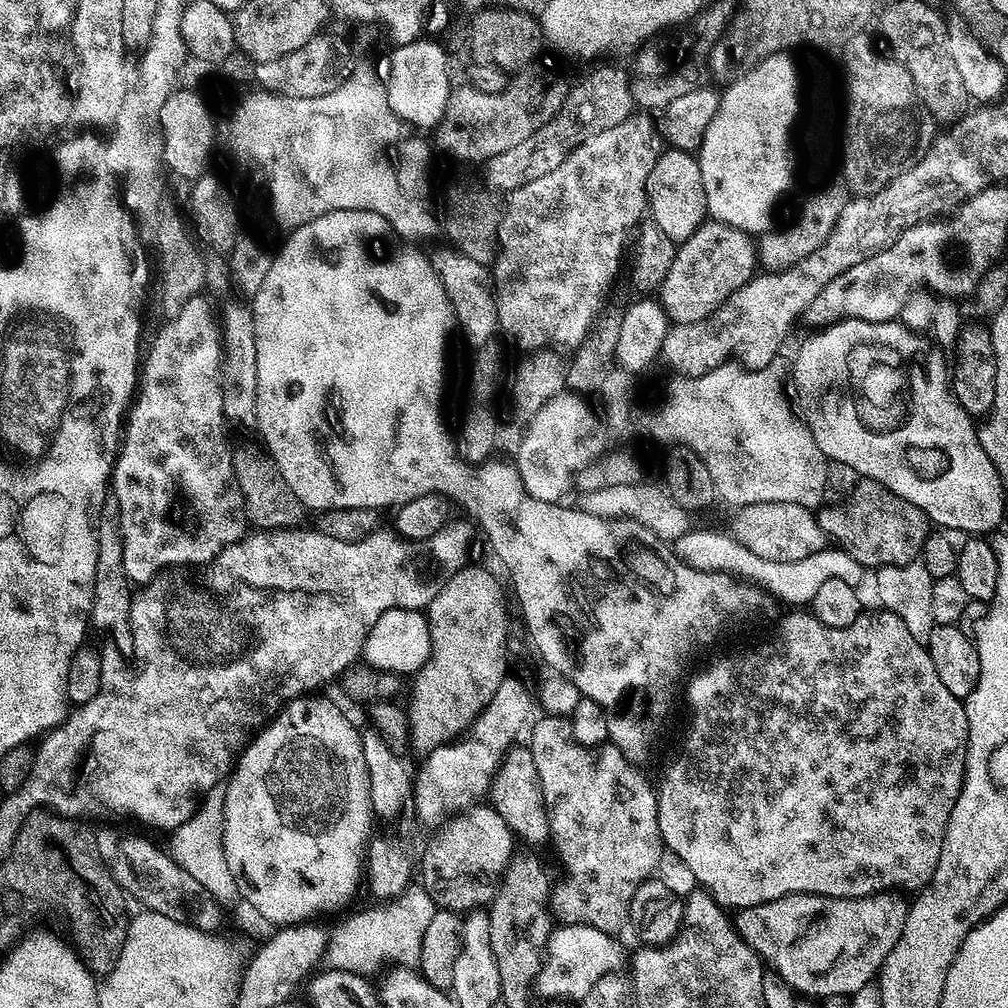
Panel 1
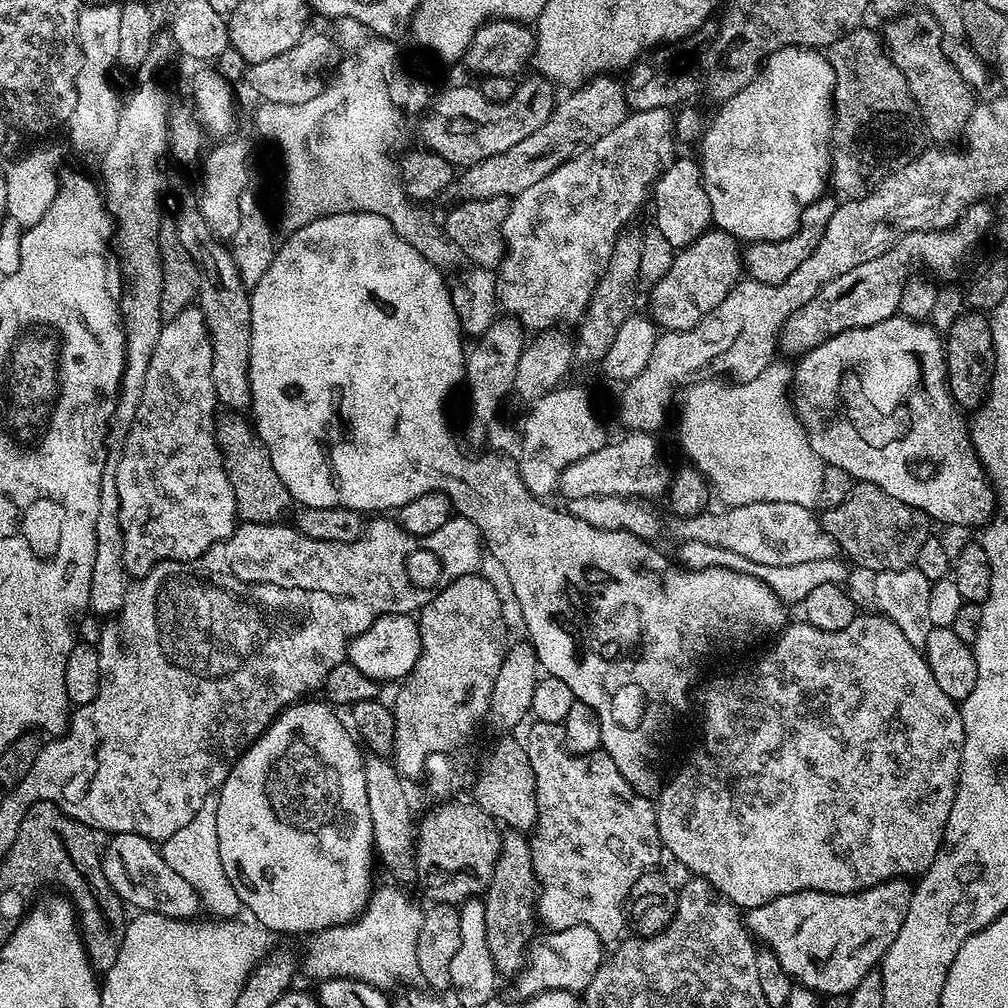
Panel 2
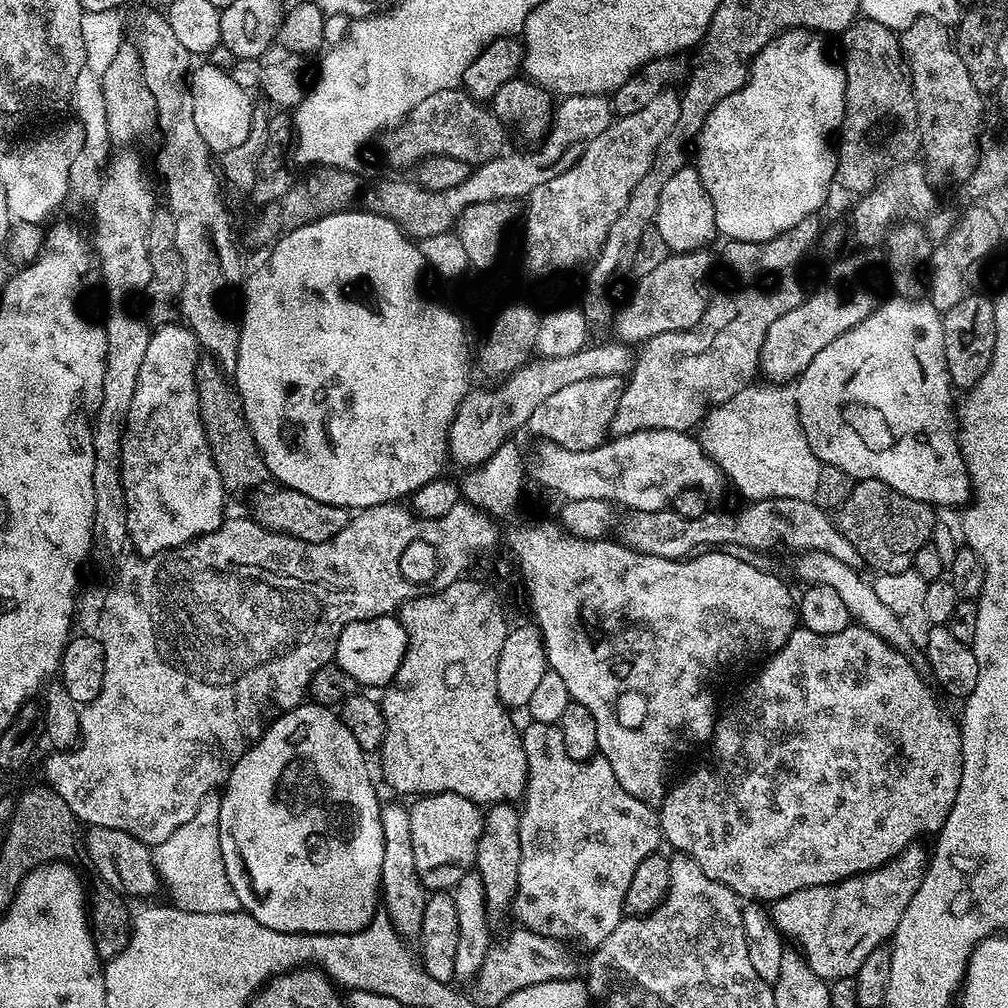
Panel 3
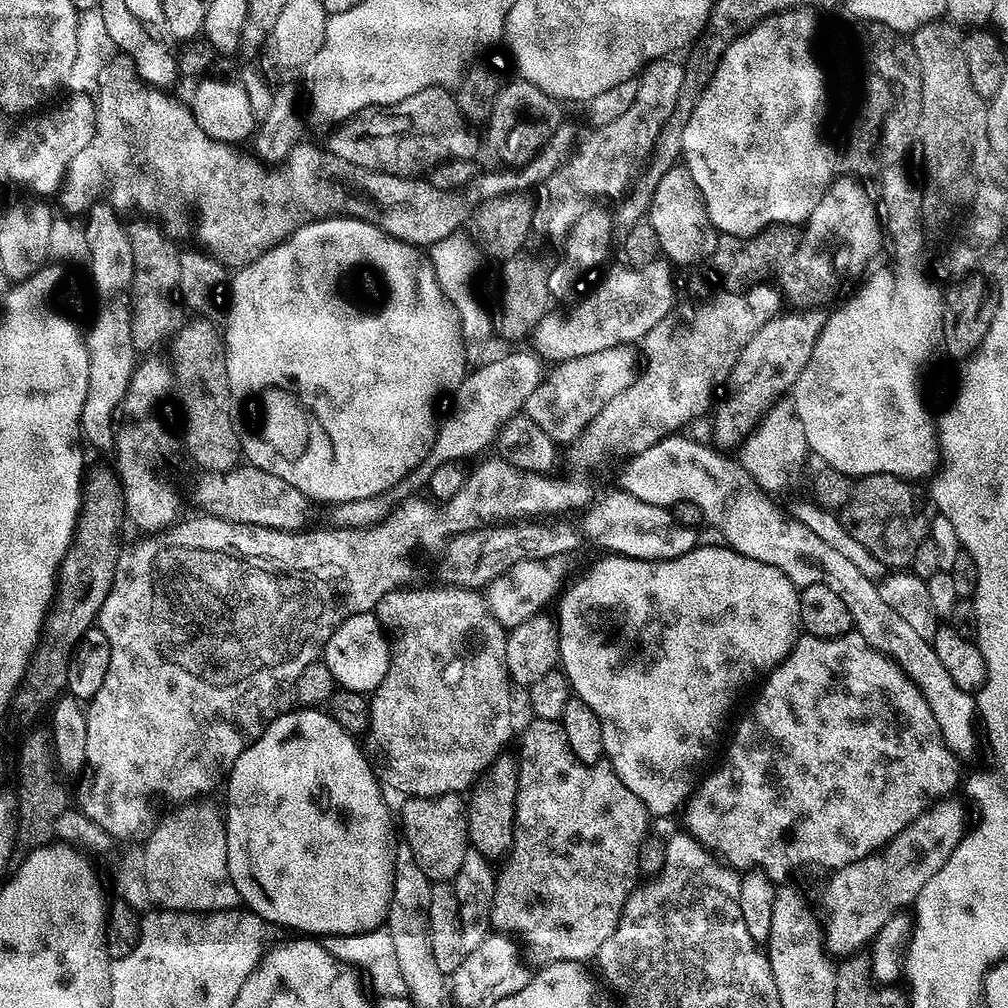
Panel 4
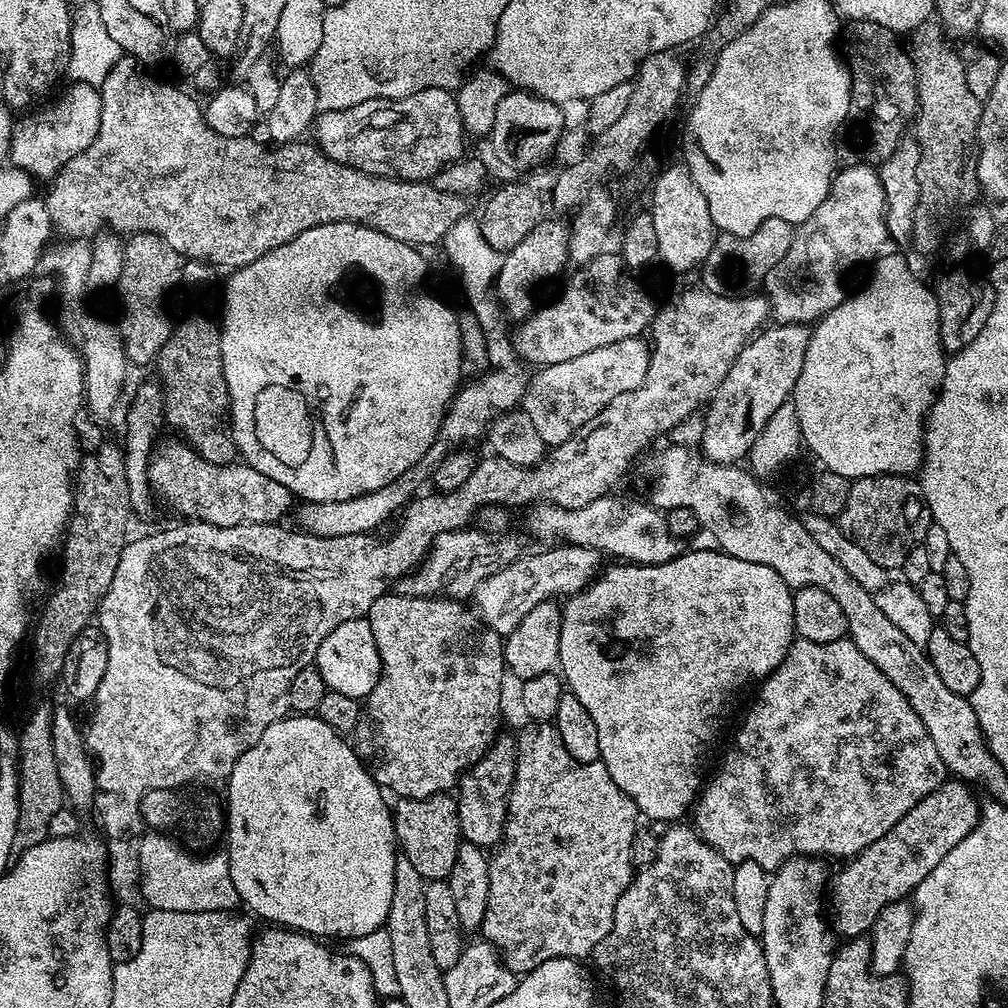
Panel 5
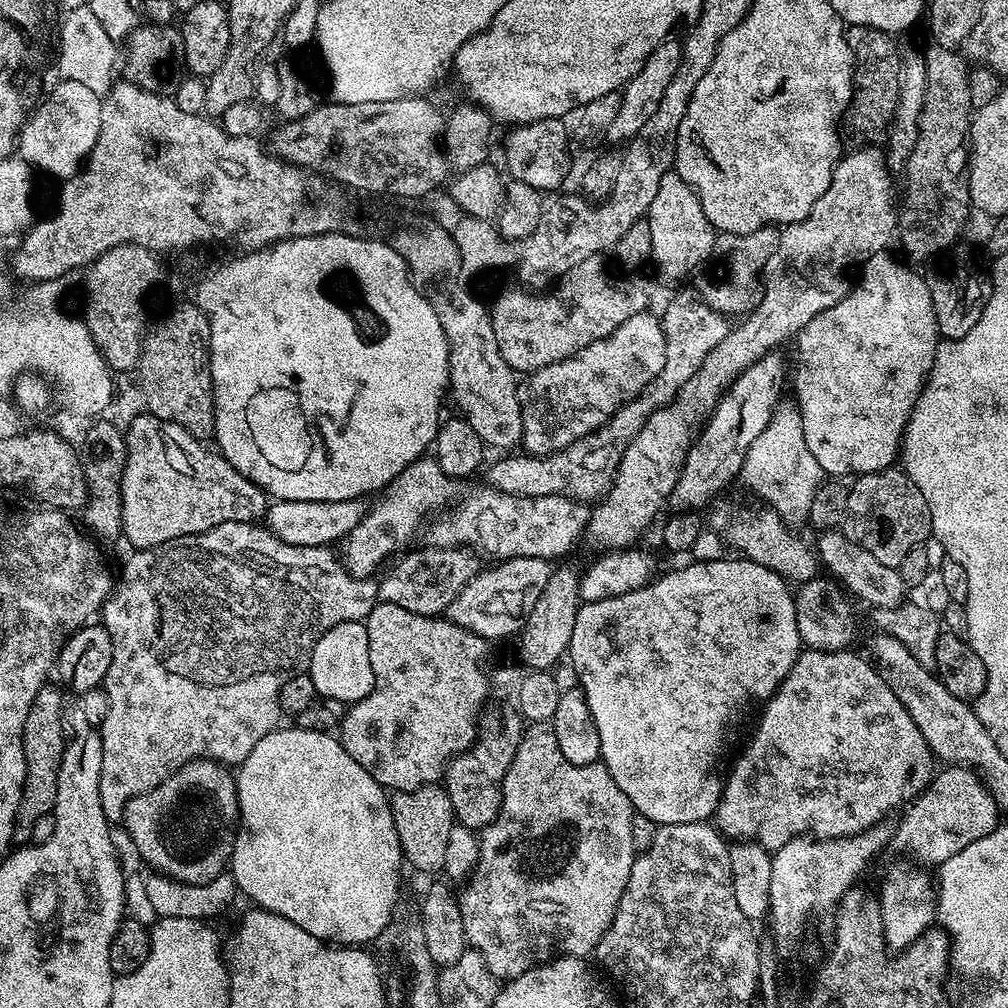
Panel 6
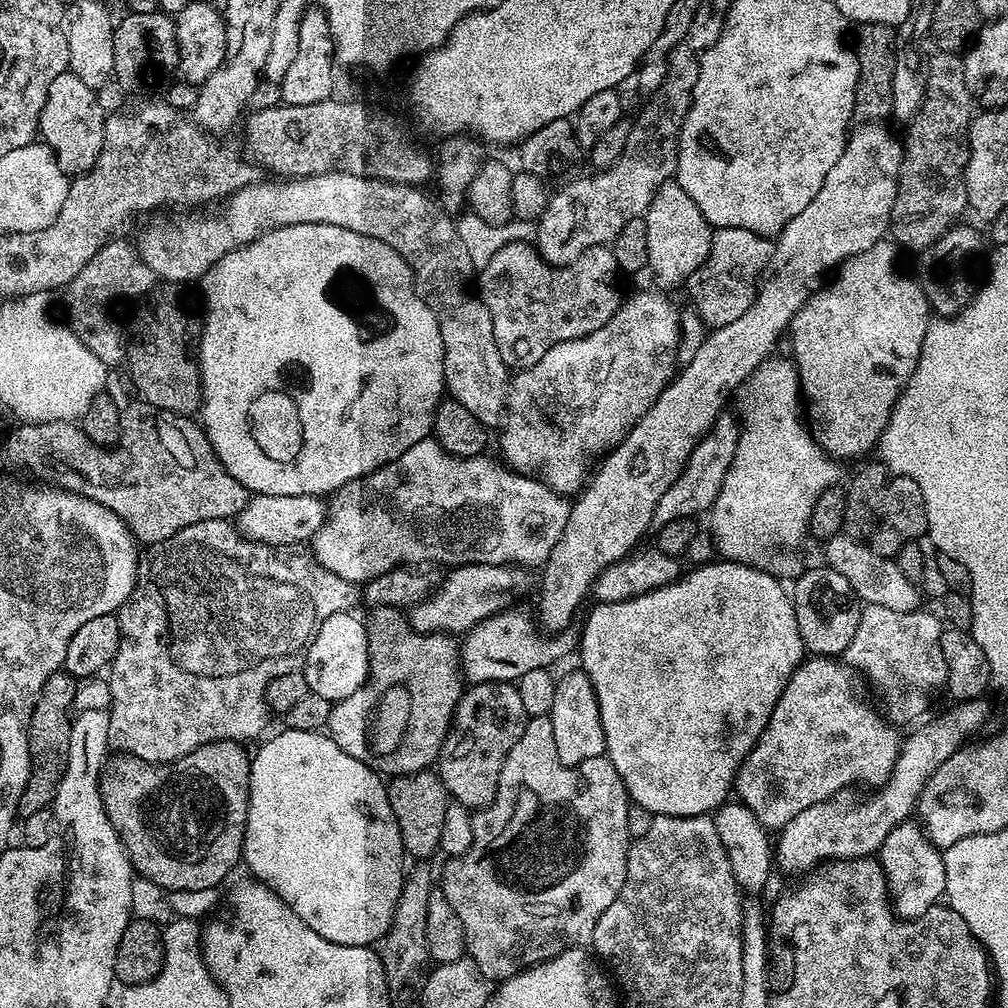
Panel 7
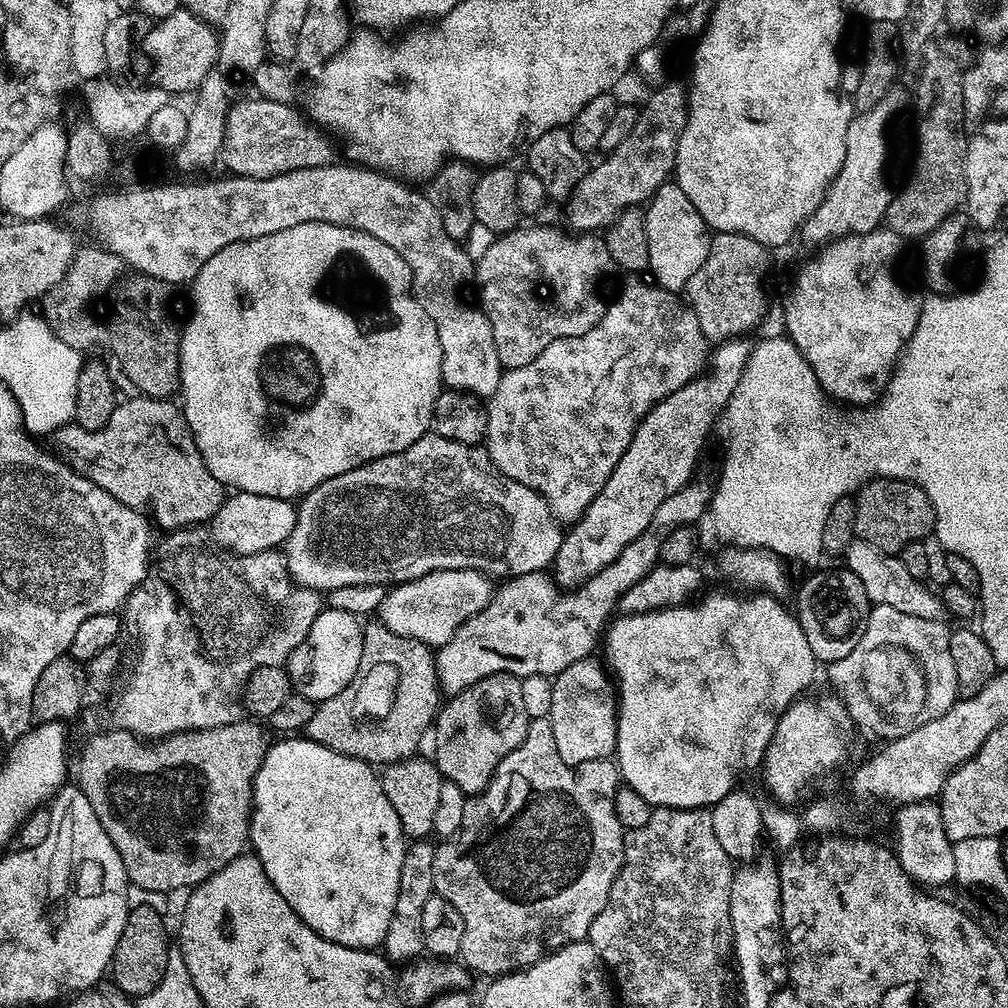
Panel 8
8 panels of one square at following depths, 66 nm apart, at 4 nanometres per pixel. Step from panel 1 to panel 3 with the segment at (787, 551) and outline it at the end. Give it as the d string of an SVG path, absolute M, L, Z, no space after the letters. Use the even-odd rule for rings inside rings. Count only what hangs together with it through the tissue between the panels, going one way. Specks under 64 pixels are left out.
M776 498L775 500L754 500L745 503L744 506L745 508L740 508L737 512L716 512L716 510L710 510L706 514L702 514L702 518L682 518L682 514L678 514L671 510L665 510L662 512L632 512L631 515L629 515L629 520L624 524L624 536L622 535L622 540L623 543L628 545L628 547L633 548L635 552L654 554L658 558L666 558L667 560L683 560L691 557L693 553L697 550L703 549L705 546L731 546L736 550L744 550L740 548L768 548L771 546L773 540L776 544L785 544L788 548L797 548L795 551L800 554L805 552L825 552L826 554L830 554L830 558L838 558L838 562L846 562L846 566L850 566L851 568L860 570L865 567L864 560L858 554L858 550L854 550L854 546L850 546L850 542L846 542L846 538L843 534L836 529L833 517L829 515L825 509L818 507L815 502L811 500L799 501L798 498Z

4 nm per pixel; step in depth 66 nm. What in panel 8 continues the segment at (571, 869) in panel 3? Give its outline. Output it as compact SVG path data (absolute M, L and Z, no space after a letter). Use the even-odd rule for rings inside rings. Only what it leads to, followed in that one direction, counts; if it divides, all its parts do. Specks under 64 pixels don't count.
M546 716L537 720L529 719L526 738L522 738L519 746L510 750L510 754L506 754L506 758L502 758L502 762L498 762L498 766L484 791L476 793L475 796L467 797L461 828L451 839L445 839L435 845L434 892L442 898L446 898L446 902L450 902L450 906L454 906L454 910L458 910L458 914L462 914L464 929L462 930L459 959L469 969L475 970L477 968L482 975L488 976L487 978L507 976L510 972L537 964L549 952L555 952L558 948L574 944L577 940L587 940L590 926L594 922L594 918L598 918L598 914L602 914L602 910L610 898L610 890L614 886L616 875L619 874L620 867L624 865L626 830L618 822L618 814L614 810L616 790L621 787L621 784L622 777L617 765L611 759L573 765L562 762L562 758L558 754L558 746L554 746L552 723L548 721Z

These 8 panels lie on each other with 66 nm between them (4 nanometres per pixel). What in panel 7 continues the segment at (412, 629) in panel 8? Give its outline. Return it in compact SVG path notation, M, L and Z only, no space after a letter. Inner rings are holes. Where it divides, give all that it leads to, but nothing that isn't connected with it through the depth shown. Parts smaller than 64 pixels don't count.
M463 564L451 569L448 575L441 581L439 588L424 602L413 605L408 617L412 628L422 633L442 632L445 634L467 633L474 625L480 624L487 617L496 616L504 611L515 600L516 592L526 584L526 576L523 569L502 564Z

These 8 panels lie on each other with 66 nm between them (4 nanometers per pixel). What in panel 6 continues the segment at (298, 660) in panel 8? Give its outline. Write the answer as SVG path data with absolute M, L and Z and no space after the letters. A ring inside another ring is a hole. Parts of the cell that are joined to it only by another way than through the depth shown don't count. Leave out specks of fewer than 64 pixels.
M351 620L326 630L326 634L322 634L322 638L318 638L314 646L306 671L314 682L317 697L338 698L345 706L351 706L366 698L376 681L374 670L370 666L367 627L361 621Z

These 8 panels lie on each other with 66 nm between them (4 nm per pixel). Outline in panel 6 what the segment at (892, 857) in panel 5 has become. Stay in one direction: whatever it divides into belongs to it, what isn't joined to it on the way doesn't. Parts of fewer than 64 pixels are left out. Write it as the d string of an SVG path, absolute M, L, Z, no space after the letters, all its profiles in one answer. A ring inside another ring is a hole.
M944 766L941 769L903 809L904 817L900 824L898 820L895 825L890 841L892 848L909 852L920 866L945 864L950 857L958 854L958 850L970 846L970 842L982 838L998 826L998 809L994 798L975 771L963 766Z

